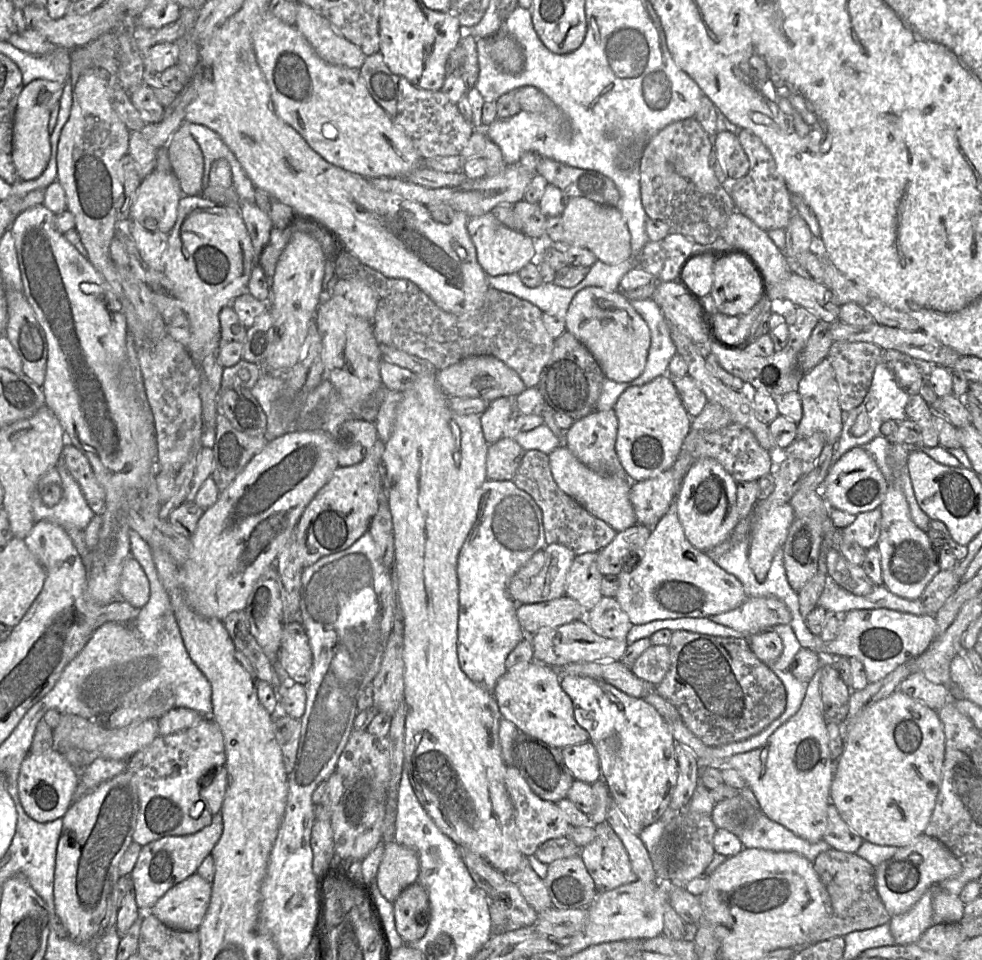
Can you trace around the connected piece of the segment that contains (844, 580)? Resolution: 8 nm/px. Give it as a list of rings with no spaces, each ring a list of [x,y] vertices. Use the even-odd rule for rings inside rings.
[[[823,539],[823,553],[825,556],[828,579],[833,580],[839,586],[857,596],[867,595],[873,590],[875,585],[872,582],[872,580],[867,576],[862,566],[850,563],[839,552],[837,548],[829,548],[827,553],[824,552],[824,539]]]

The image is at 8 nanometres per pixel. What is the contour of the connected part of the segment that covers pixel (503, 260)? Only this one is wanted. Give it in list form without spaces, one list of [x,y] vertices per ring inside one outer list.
[[[490,212],[471,217],[467,231],[475,245],[477,261],[488,276],[518,273],[526,264],[535,261],[539,255],[536,240],[521,231],[505,226]]]

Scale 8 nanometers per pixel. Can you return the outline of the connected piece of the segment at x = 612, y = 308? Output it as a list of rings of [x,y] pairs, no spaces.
[[[597,286],[583,288],[569,304],[565,326],[592,353],[606,378],[629,382],[644,371],[651,342],[650,330],[621,292],[607,292]]]

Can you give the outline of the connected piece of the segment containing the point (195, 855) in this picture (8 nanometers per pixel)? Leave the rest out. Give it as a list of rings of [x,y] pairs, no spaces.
[[[219,812],[213,816],[210,825],[194,834],[165,836],[142,846],[131,873],[132,888],[138,908],[142,912],[150,911],[169,889],[196,873],[203,860],[212,853],[221,838],[223,827],[223,817]]]

